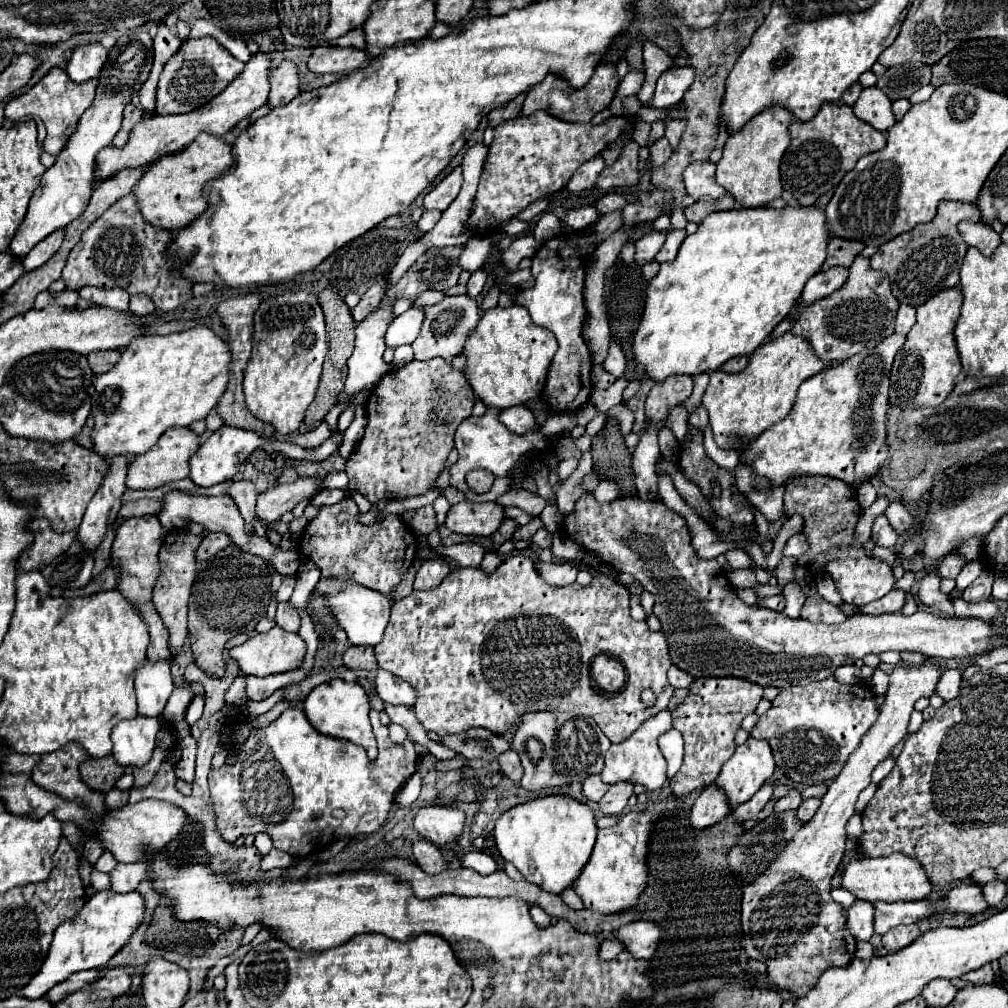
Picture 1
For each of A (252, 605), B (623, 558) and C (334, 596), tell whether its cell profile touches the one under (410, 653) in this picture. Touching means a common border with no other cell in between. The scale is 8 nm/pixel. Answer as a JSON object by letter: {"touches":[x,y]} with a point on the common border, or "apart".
{"A":"apart","B":{"touches":[668,646]},"C":{"touches":[386,625]}}

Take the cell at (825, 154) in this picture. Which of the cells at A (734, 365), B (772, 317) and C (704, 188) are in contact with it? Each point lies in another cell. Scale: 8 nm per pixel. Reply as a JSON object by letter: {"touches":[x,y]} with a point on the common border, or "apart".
{"A":"apart","B":{"touches":[804,205]},"C":"apart"}

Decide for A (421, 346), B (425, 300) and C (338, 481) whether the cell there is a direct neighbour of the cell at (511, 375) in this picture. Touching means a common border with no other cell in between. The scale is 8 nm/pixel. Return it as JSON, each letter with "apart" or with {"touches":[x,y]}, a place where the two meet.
{"A":{"touches":[470,332]},"B":"apart","C":"apart"}

